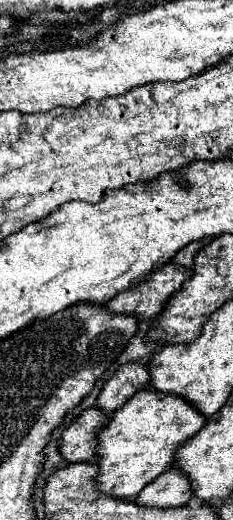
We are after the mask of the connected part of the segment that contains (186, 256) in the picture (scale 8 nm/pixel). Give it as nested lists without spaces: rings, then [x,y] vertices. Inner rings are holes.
[[[207,237],[207,239],[199,239],[199,241],[189,243],[187,247],[183,247],[183,249],[181,249],[181,251],[173,257],[173,263],[183,265],[183,267],[191,267],[191,265],[193,265],[193,257],[195,257],[195,253],[197,253],[199,249],[203,249],[209,241],[211,241],[211,237]]]

